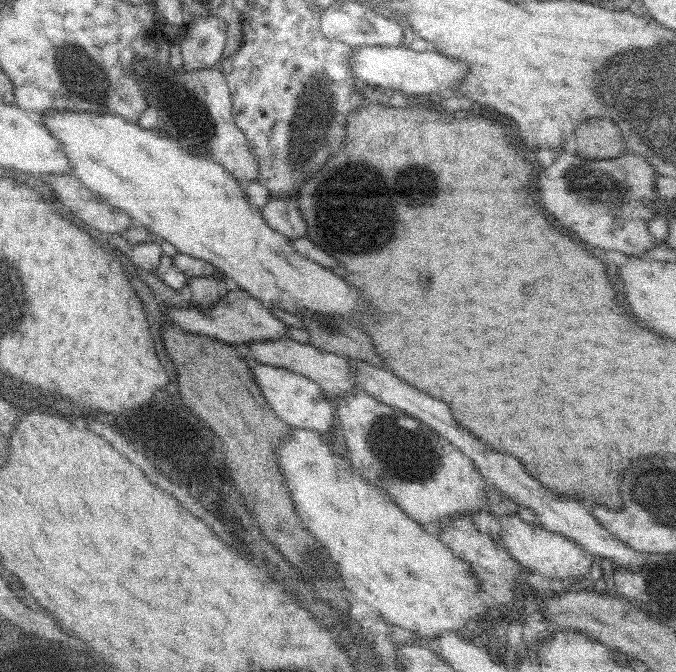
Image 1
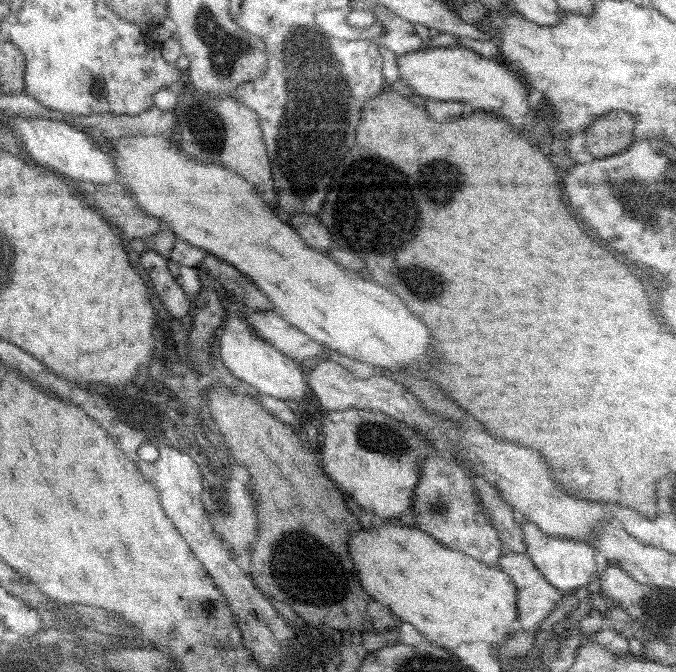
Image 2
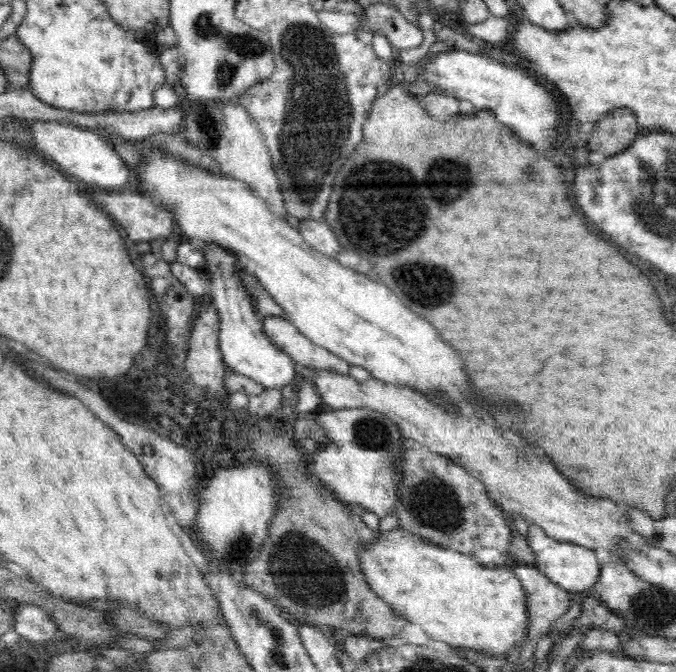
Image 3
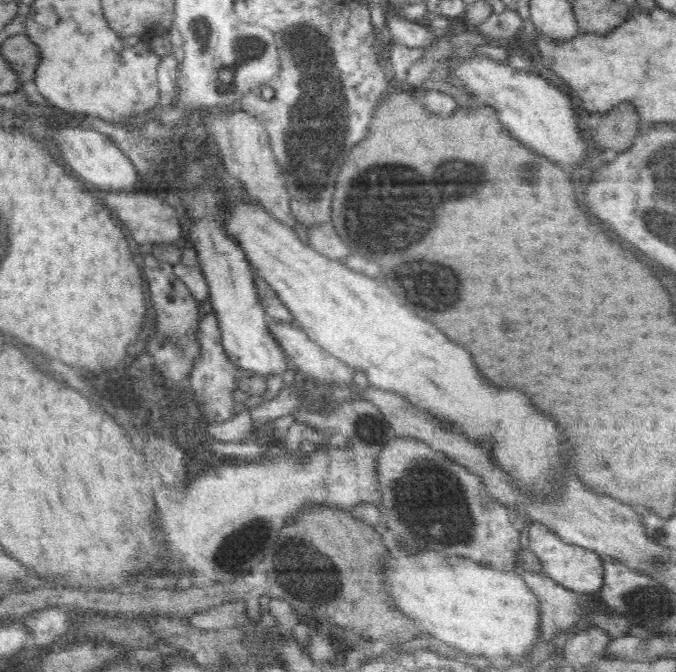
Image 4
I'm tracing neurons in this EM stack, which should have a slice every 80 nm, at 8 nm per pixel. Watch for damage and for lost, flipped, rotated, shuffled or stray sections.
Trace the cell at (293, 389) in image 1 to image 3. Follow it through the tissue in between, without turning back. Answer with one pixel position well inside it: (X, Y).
(247, 350)

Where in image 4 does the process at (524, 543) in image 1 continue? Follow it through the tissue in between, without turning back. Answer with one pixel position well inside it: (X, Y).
(581, 570)

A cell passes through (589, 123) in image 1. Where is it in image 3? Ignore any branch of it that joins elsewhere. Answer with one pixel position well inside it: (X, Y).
(620, 128)

